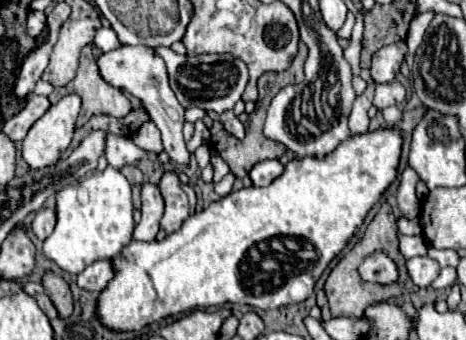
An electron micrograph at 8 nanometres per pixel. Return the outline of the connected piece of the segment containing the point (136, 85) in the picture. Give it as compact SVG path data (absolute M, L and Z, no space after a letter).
M121 46L117 50L103 52L97 58L97 66L99 66L101 78L107 84L111 84L113 88L125 90L125 92L129 92L141 100L141 106L149 114L151 122L155 122L155 126L161 130L163 148L169 154L169 158L175 160L177 164L187 164L189 162L189 150L185 148L185 140L181 134L181 128L185 122L185 118L183 118L185 110L177 102L177 98L169 86L167 68L165 68L163 58L157 56L157 52L153 48L147 48L147 46Z

